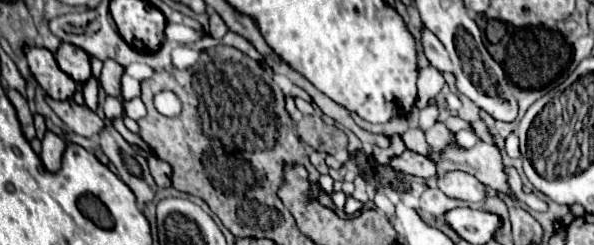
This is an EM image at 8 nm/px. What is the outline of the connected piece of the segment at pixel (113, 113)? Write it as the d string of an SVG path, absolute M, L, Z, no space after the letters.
M107 97L105 105L103 105L103 111L105 111L105 117L107 117L109 121L113 121L113 119L121 117L121 115L123 115L121 101L119 101L119 99L115 99L115 97Z

